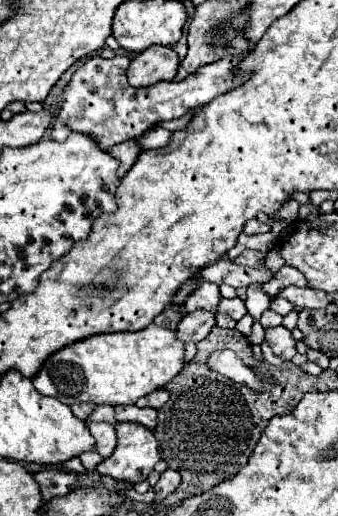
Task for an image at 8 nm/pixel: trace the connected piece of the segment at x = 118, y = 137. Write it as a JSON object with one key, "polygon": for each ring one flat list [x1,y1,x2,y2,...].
{"polygon":[[101,56,89,58,83,66,77,68,71,82,61,92,61,108,51,128,51,138,63,142,69,132,87,132,91,134,101,148,111,150,123,140,141,136,151,126,163,120,181,118,183,112,207,104,219,94,229,92,247,80,247,76,237,76,233,70,241,58,225,58,213,64,205,64,187,80,181,82,159,82,147,88,133,88,127,82,127,68,131,64,129,56,115,56,105,60]]}

